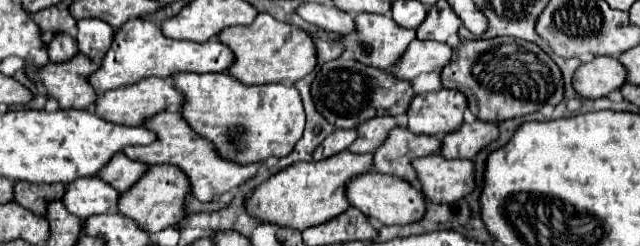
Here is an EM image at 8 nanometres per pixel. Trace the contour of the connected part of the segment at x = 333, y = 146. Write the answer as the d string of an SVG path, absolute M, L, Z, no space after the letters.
M335 130L333 134L329 134L323 144L315 150L313 158L315 160L323 160L323 158L329 158L329 156L335 156L343 150L349 148L349 144L353 144L357 138L357 130Z

